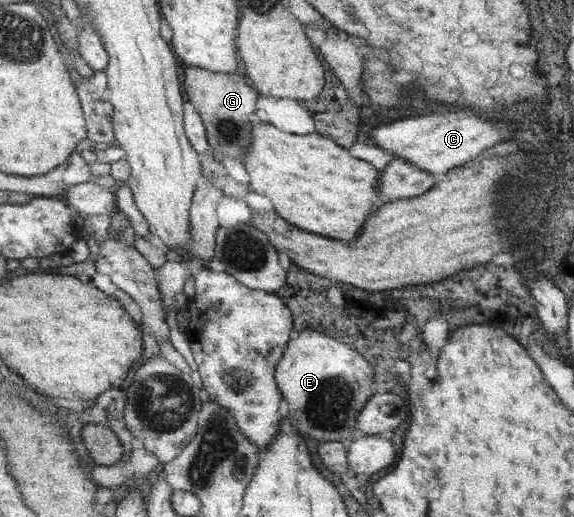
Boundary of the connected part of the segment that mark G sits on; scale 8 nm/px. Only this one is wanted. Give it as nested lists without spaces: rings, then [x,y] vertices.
[[[184,65],[182,76],[186,98],[201,113],[211,146],[220,146],[222,154],[229,158],[238,159],[239,162],[245,160],[253,140],[251,132],[253,132],[253,122],[256,118],[257,98],[261,95],[258,89],[246,76],[237,73],[213,72],[191,65]]]

